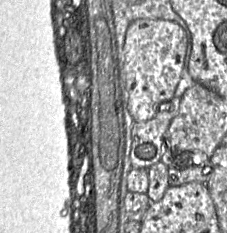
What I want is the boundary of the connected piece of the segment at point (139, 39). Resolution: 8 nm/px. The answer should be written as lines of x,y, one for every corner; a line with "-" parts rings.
138,19
126,32
121,53
124,81
124,112
130,110
136,122
151,120
159,109
175,95
192,50
191,34
168,20

